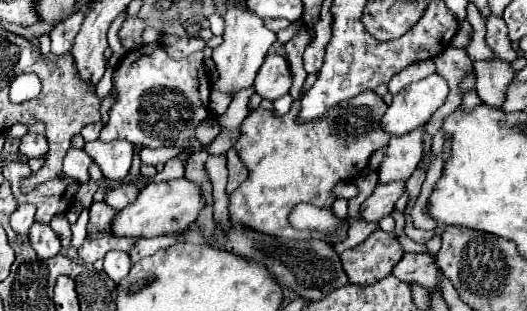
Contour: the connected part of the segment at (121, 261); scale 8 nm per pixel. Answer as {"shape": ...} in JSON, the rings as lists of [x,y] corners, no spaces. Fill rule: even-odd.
{"shape":[[[108,251],[106,257],[104,257],[104,271],[106,271],[106,275],[108,275],[114,283],[122,281],[122,279],[128,275],[130,267],[132,267],[132,263],[130,263],[128,253]]]}

